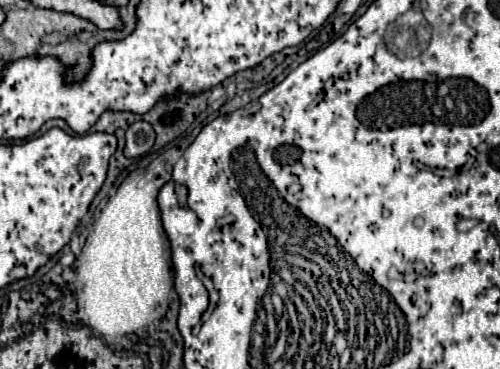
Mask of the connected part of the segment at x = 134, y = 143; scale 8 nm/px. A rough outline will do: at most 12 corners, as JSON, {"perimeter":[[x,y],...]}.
{"perimeter":[[146,121],[126,133],[124,155],[140,157],[154,145],[156,133]]}

